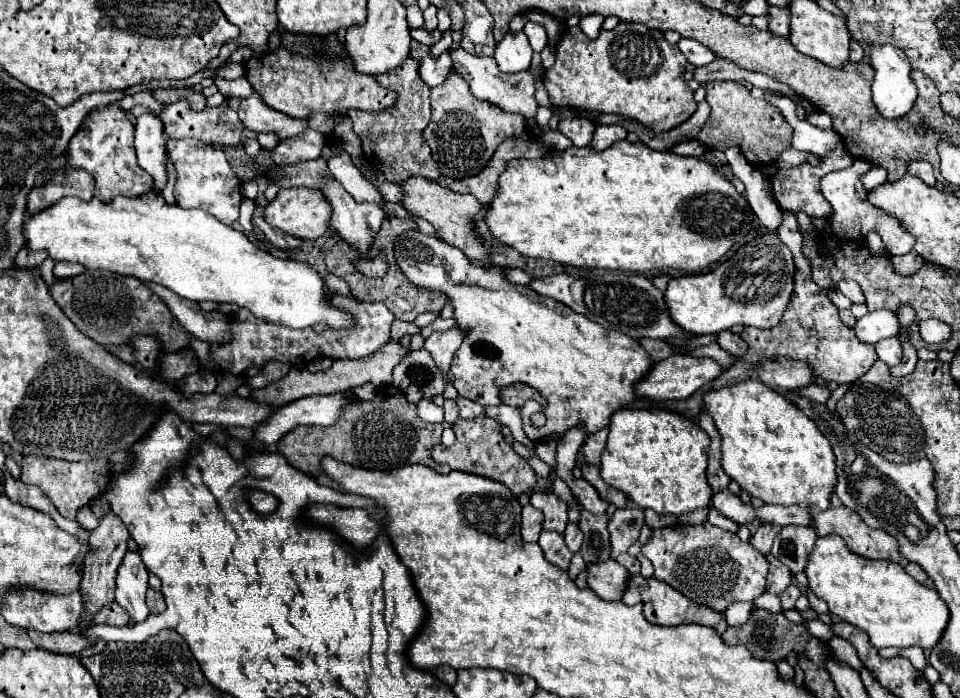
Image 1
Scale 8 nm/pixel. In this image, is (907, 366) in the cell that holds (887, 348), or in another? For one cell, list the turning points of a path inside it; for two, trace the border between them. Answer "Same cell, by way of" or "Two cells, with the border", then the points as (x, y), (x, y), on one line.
Two cells, with the border (890, 368), (898, 366), (903, 359), (903, 345), (900, 341), (899, 336)

